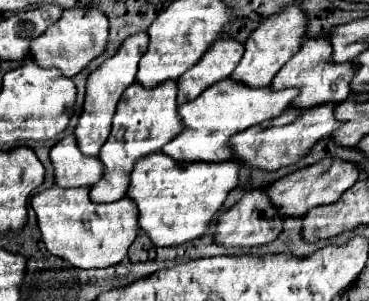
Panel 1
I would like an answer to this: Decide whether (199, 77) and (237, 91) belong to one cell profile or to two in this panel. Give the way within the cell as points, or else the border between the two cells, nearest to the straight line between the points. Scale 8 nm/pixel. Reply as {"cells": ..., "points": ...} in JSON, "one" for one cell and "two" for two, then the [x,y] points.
{"cells":"two","points":[[178,105],[185,105],[187,102],[196,100],[206,89],[209,89],[209,86],[213,86],[213,84],[230,77]]}

